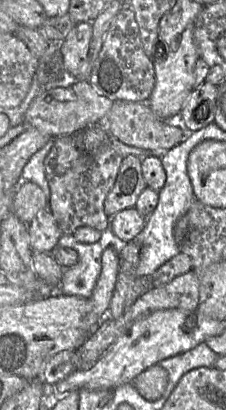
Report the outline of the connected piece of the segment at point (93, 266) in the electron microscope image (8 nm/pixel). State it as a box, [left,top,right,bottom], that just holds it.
[57,234,105,298]

